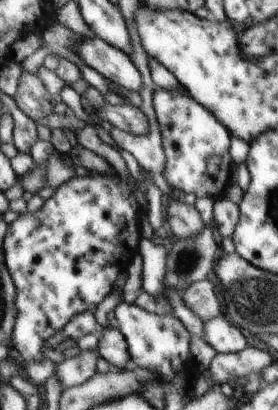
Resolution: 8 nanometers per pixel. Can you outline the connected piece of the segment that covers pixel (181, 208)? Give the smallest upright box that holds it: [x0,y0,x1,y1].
[164,198,205,239]

